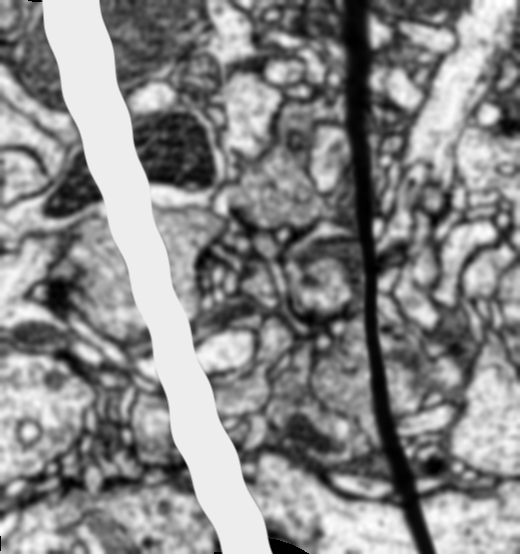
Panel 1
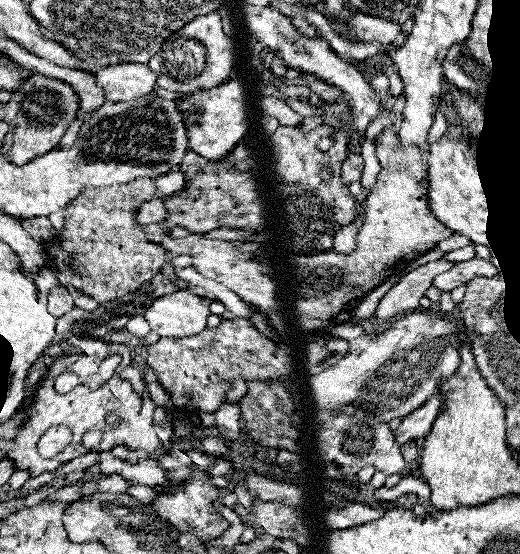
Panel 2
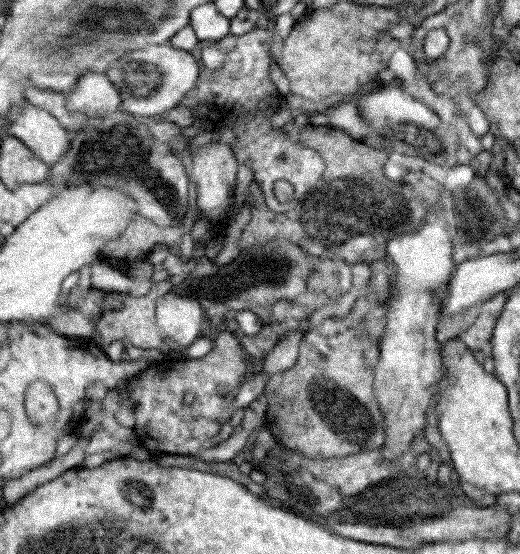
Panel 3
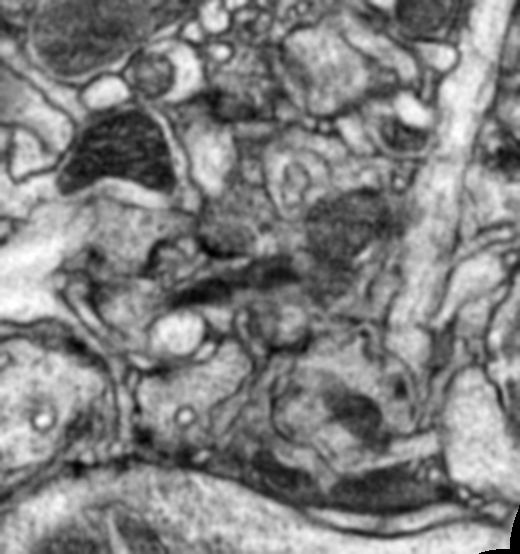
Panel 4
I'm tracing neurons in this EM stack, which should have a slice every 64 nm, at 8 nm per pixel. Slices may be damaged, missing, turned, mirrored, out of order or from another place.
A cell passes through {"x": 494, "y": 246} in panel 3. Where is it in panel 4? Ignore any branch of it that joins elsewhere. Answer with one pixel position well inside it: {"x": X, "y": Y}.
{"x": 464, "y": 248}

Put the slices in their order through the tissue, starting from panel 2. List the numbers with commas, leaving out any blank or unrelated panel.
2, 1, 4, 3

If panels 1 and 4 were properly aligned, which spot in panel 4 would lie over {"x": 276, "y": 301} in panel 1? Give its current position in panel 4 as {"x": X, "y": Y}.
{"x": 234, "y": 328}

